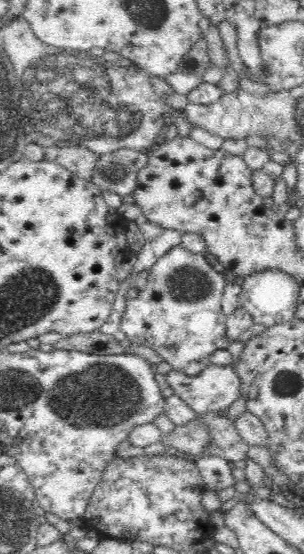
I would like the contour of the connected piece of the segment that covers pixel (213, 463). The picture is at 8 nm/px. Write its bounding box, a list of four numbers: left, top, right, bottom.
[195,456,236,492]

